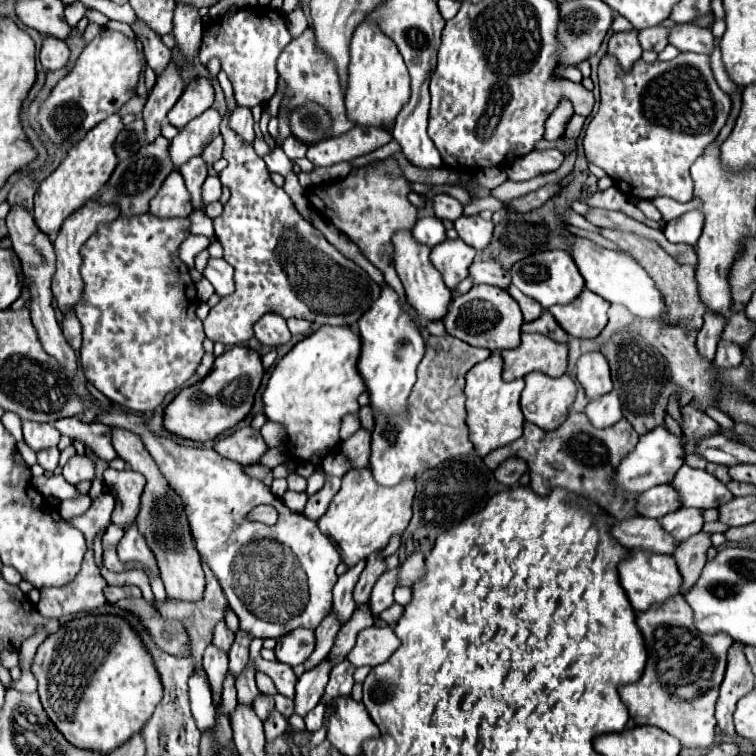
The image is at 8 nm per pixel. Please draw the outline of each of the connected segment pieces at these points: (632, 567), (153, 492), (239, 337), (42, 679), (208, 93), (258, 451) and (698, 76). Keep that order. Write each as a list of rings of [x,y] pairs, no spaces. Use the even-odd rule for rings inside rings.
[[[632,551],[632,557],[618,565],[620,583],[636,611],[646,611],[656,603],[664,603],[676,593],[680,593],[680,571],[672,555],[658,555],[650,551]]]
[[[114,429],[112,431],[112,445],[116,453],[132,467],[134,471],[142,473],[146,477],[146,489],[142,493],[140,501],[140,513],[136,517],[140,533],[146,537],[148,547],[152,549],[160,577],[164,581],[168,597],[174,599],[186,599],[186,601],[198,601],[204,595],[204,571],[202,571],[202,561],[200,553],[194,547],[188,521],[184,515],[184,505],[180,497],[170,489],[168,481],[160,473],[156,461],[152,461],[152,455],[144,449],[144,443],[136,437],[136,433],[128,433],[126,429]]]
[[[226,111],[220,123],[228,167],[218,177],[222,185],[230,187],[232,197],[224,205],[224,213],[214,219],[214,229],[224,247],[224,259],[234,267],[236,289],[210,309],[204,319],[206,337],[224,345],[244,343],[252,339],[254,323],[266,313],[276,313],[284,319],[306,319],[318,325],[356,325],[372,301],[378,299],[378,283],[332,247],[324,235],[296,211],[286,191],[272,183],[268,167],[264,159],[256,155],[252,143],[240,141],[240,137],[232,133],[228,117],[230,111]]]
[[[86,615],[64,623],[56,633],[48,635],[32,659],[32,673],[38,679],[38,695],[54,725],[64,737],[80,747],[110,753],[138,733],[152,717],[154,707],[162,701],[160,673],[152,665],[152,655],[140,635],[122,615]]]
[[[196,77],[188,83],[182,97],[170,109],[168,121],[174,127],[182,129],[188,121],[192,121],[200,113],[204,113],[208,107],[212,107],[212,103],[214,103],[214,87],[212,87],[210,79]]]
[[[248,425],[216,441],[214,451],[230,461],[236,461],[242,465],[256,465],[262,459],[262,455],[268,451],[268,445],[264,443],[260,431]]]
[[[680,53],[672,61],[636,61],[636,65],[624,73],[614,57],[604,55],[598,65],[598,81],[600,109],[584,135],[584,151],[588,161],[602,167],[612,177],[614,185],[628,197],[654,199],[666,195],[680,203],[692,201],[694,185],[690,177],[690,165],[718,137],[730,113],[730,97],[716,83],[710,69],[710,57],[698,53]]]

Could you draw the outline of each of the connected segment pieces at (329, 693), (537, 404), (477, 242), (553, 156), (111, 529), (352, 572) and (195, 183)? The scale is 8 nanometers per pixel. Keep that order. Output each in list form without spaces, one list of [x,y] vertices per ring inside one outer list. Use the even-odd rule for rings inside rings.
[[[348,659],[340,661],[340,665],[336,665],[336,667],[332,669],[332,673],[330,673],[330,681],[328,681],[328,685],[326,685],[326,691],[324,691],[320,703],[328,705],[328,703],[330,703],[332,699],[336,699],[338,695],[350,695],[352,685],[354,685],[354,679],[352,679],[354,669],[356,669],[356,667],[354,667]]]
[[[538,371],[528,373],[524,377],[524,381],[526,381],[526,387],[522,391],[520,407],[522,407],[526,421],[538,425],[544,431],[556,429],[564,421],[564,417],[568,417],[568,409],[572,407],[572,403],[576,399],[576,383],[568,375],[554,379],[554,377],[548,377],[544,373],[538,373]]]
[[[462,215],[460,219],[454,221],[454,227],[456,227],[460,239],[464,243],[472,245],[476,251],[484,251],[484,247],[488,247],[488,241],[492,241],[494,223],[484,221],[480,215],[474,215],[474,217]]]
[[[556,147],[546,151],[532,151],[524,157],[518,157],[514,163],[506,165],[506,175],[512,181],[526,181],[536,175],[556,171],[564,161],[564,153]]]
[[[108,525],[108,529],[106,529],[106,533],[104,533],[104,543],[108,543],[108,545],[118,545],[120,543],[120,539],[122,539],[122,535],[124,535],[124,531],[122,531],[122,527],[118,527],[118,525]]]
[[[360,561],[360,565],[354,565],[344,575],[340,575],[334,585],[334,611],[340,621],[348,621],[356,609],[356,603],[352,599],[352,589],[354,589],[364,565],[366,563]]]
[[[200,155],[192,157],[192,161],[186,161],[184,165],[180,165],[180,173],[186,181],[186,187],[192,195],[192,205],[194,209],[204,209],[204,203],[202,203],[202,183],[204,179],[208,177],[208,167],[204,165],[204,159]]]

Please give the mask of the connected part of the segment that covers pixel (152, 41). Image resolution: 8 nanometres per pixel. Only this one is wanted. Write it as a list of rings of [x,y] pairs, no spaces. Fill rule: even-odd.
[[[136,17],[136,21],[132,23],[132,31],[138,35],[138,39],[142,41],[142,47],[144,47],[144,55],[146,55],[146,61],[148,65],[156,71],[156,73],[162,73],[172,57],[172,51],[162,43],[160,35],[154,33],[152,29],[148,29],[148,25],[144,25],[144,21],[140,21]]]

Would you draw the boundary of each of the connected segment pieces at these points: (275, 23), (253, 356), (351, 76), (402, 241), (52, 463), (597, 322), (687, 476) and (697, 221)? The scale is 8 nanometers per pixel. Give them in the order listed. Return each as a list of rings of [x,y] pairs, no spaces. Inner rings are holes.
[[[256,5],[252,9],[238,9],[224,21],[214,21],[204,31],[200,61],[206,65],[212,57],[220,57],[222,69],[234,85],[234,95],[238,105],[256,107],[268,103],[276,93],[276,59],[280,51],[292,41],[286,19],[280,11],[272,7]]]
[[[232,347],[214,361],[214,369],[192,387],[184,387],[172,403],[164,409],[164,429],[180,439],[212,441],[226,429],[240,423],[252,409],[254,397],[260,389],[264,367],[260,355],[246,347]]]
[[[362,21],[350,41],[350,63],[346,83],[346,111],[356,125],[384,125],[392,127],[404,101],[410,97],[410,77],[390,37],[380,33],[376,21]]]
[[[396,231],[392,237],[394,243],[394,265],[398,271],[398,277],[404,285],[408,303],[416,309],[416,313],[428,321],[442,319],[444,313],[448,313],[448,305],[452,301],[452,293],[444,285],[440,273],[436,273],[434,265],[430,263],[428,245],[420,245],[418,241],[412,241],[412,231]]]
[[[58,447],[40,449],[40,453],[36,453],[36,455],[38,455],[38,463],[40,463],[46,471],[54,471],[54,469],[58,467],[58,455],[60,455]]]
[[[584,289],[572,303],[554,305],[548,311],[568,335],[596,339],[608,323],[608,307],[610,303],[606,299],[592,293],[590,289]]]
[[[682,465],[670,485],[678,491],[682,507],[710,509],[724,505],[724,501],[734,497],[728,487],[716,477],[712,477],[704,469],[694,469],[690,465]]]
[[[688,211],[678,219],[672,219],[664,227],[664,235],[672,243],[696,243],[704,225],[704,215],[696,211]]]

